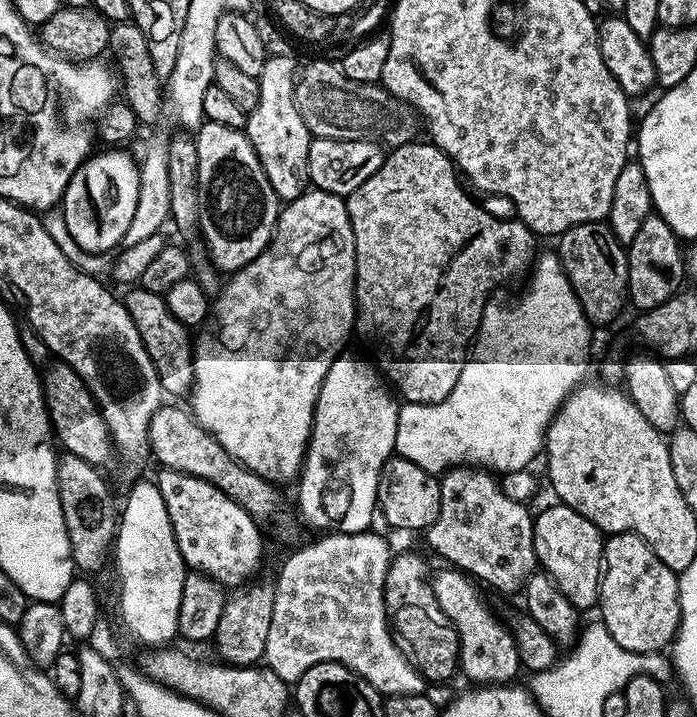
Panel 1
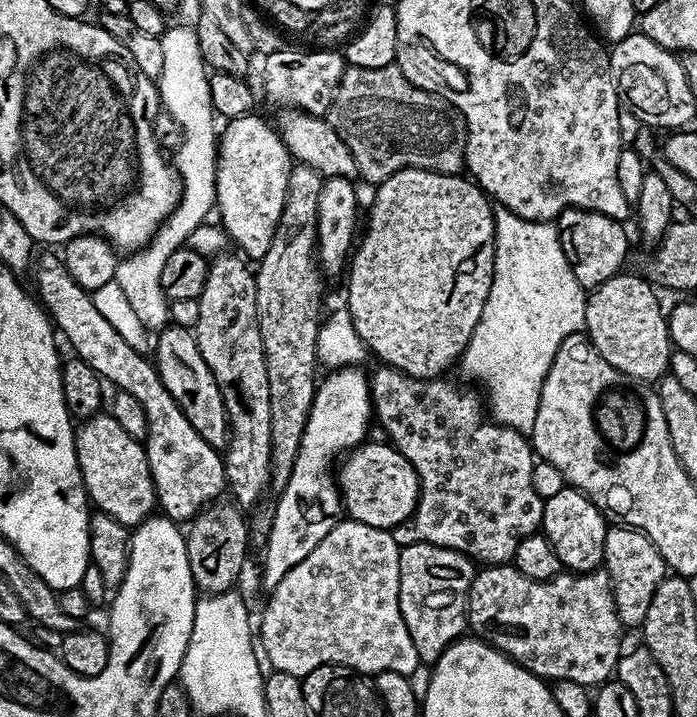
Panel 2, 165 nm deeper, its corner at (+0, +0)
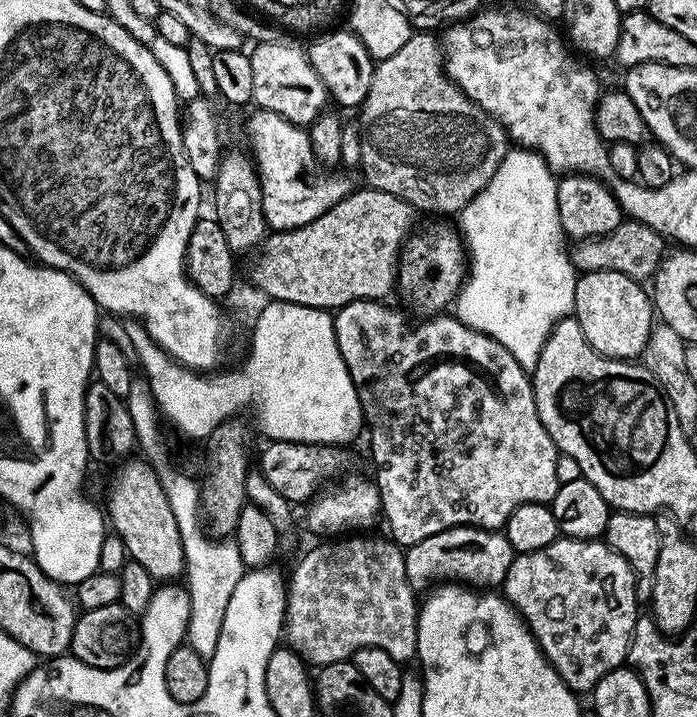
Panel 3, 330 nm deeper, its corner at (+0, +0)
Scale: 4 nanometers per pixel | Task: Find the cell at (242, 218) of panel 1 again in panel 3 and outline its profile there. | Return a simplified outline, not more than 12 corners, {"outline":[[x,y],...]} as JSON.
{"outline":[[248,116],[272,232],[314,222],[353,191],[320,170],[307,131]]}

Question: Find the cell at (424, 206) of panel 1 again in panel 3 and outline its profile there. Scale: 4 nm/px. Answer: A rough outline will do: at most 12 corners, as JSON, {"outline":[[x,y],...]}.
{"outline":[[432,224],[400,250],[398,288],[424,318],[466,279],[461,233]]}

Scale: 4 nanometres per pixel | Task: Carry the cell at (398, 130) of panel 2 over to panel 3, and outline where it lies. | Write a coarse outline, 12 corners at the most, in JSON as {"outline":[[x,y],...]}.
{"outline":[[431,31],[358,109],[367,187],[458,214],[510,151]]}

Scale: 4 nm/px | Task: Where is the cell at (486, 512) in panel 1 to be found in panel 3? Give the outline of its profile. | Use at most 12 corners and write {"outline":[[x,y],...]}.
{"outline":[[335,309],[387,535],[558,494],[529,373],[452,314]]}

